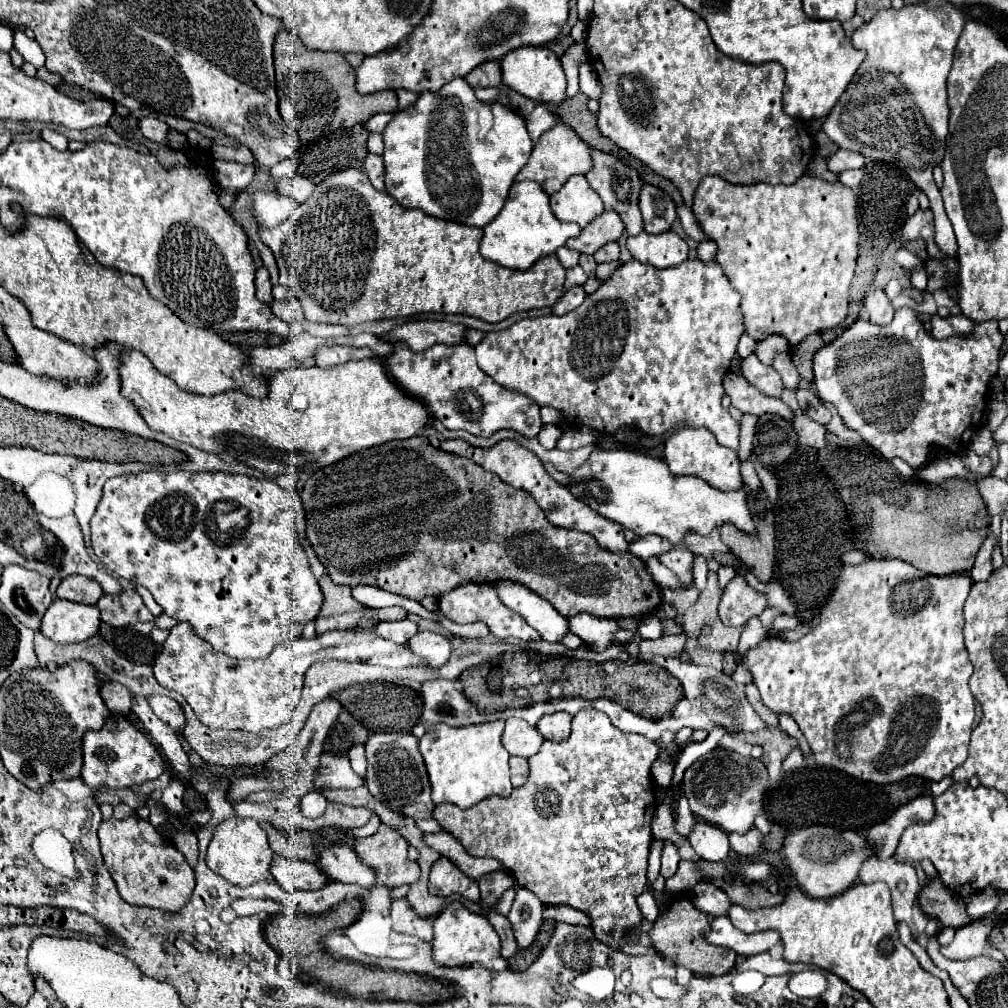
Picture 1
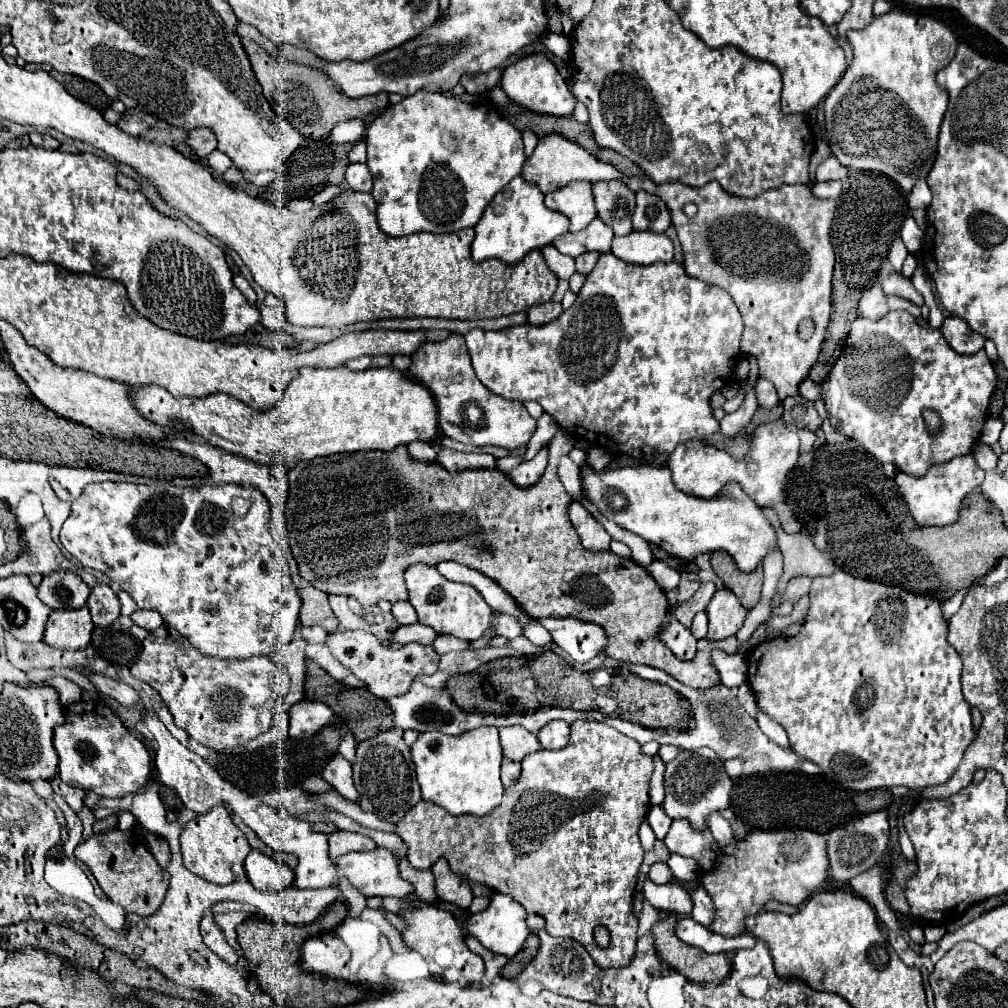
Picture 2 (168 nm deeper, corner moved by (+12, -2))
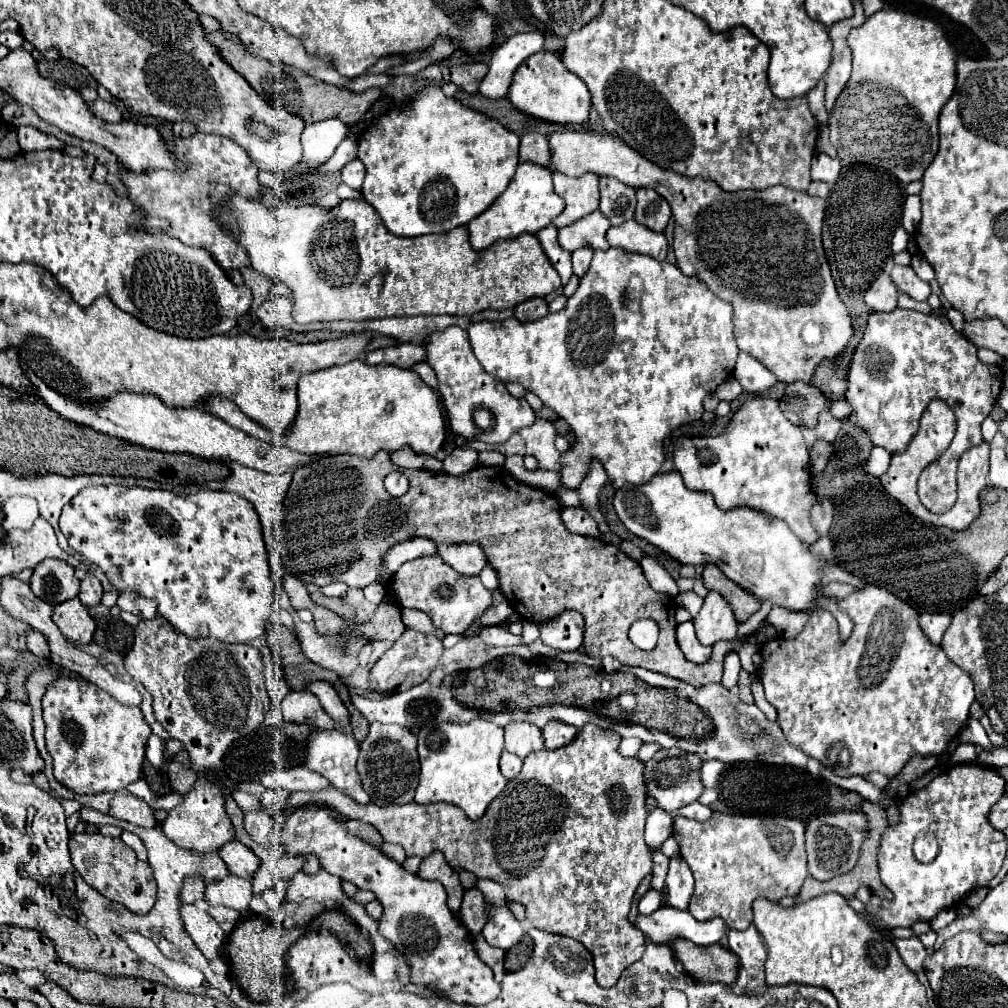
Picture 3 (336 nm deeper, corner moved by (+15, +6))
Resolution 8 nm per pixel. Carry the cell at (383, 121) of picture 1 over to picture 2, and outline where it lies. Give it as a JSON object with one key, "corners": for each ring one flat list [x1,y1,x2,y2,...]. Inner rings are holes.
{"corners":[[348,120,348,122,340,122,332,128,332,132,328,134,328,142,334,144,344,144,344,142,356,142,364,132,364,122,362,120]]}

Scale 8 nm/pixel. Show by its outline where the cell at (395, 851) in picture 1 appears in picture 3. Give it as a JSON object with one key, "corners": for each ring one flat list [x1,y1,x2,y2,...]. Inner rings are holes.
{"corners":[[327,806,297,808,287,816,273,846,283,844,289,854,315,854,323,870,353,882,361,890,371,890,383,904,379,930,407,956,415,984,435,984,453,1002,479,1006,495,1000,499,996,499,984,493,980,491,968,475,954,469,930,447,908,445,888,433,880,421,880,417,874,409,874,375,846,345,832,342,822]]}

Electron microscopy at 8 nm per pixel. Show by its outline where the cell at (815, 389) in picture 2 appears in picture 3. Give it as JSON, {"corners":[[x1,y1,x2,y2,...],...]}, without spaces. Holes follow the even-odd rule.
{"corners":[[827,398,829,400,829,412,835,416,835,418,845,418,851,410,847,408,847,402,841,398,841,400,837,400,837,398]]}

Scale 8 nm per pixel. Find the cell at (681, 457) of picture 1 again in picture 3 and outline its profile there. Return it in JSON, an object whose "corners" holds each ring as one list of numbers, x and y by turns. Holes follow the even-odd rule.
{"corners":[[757,396,745,402,735,412,723,436,679,438,673,448,673,464,689,490,711,492,721,510,735,506,759,508,787,522,805,544,813,544,819,538,809,520,809,510,815,500,809,450,801,428,783,416,777,400]]}

